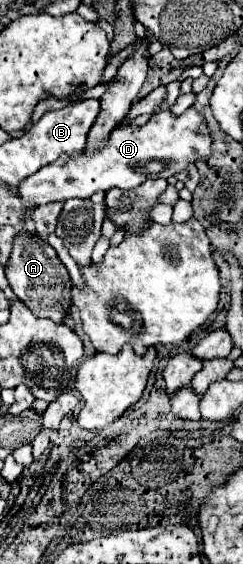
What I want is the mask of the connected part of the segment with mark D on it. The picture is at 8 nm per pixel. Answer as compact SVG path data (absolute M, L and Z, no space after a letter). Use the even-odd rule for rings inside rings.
M191 107L181 117L173 117L169 111L155 113L143 127L119 127L113 129L103 147L91 155L79 151L73 155L61 155L53 165L45 165L17 185L17 195L25 207L39 207L53 201L89 199L95 191L109 191L113 187L133 189L149 177L171 177L183 171L189 163L199 161L211 153L211 135L203 117Z

